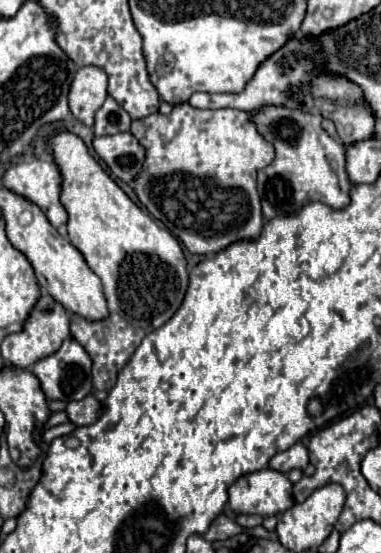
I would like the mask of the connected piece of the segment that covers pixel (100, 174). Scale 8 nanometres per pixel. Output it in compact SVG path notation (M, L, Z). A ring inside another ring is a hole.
M61 130L47 138L47 144L51 148L51 154L55 158L55 164L61 172L61 204L69 214L67 228L69 228L69 240L71 244L83 254L89 268L101 278L103 292L109 306L109 318L101 322L87 322L85 318L71 316L71 334L73 338L89 352L93 358L93 388L97 392L109 392L115 386L119 370L131 360L135 348L139 348L143 336L163 326L181 306L189 274L185 268L185 256L177 242L177 238L167 232L167 228L161 227L156 220L145 210L137 206L111 178L109 174L99 166L99 162L89 154L85 142L69 132Z

